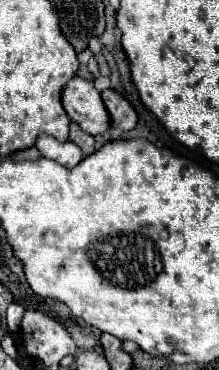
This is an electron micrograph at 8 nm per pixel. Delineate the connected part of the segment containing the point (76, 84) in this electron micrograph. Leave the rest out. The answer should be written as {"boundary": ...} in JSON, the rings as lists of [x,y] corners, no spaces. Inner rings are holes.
{"boundary":[[[73,77],[63,89],[63,107],[71,121],[89,135],[107,133],[111,129],[109,113],[103,105],[101,93],[93,87],[93,81]]]}

